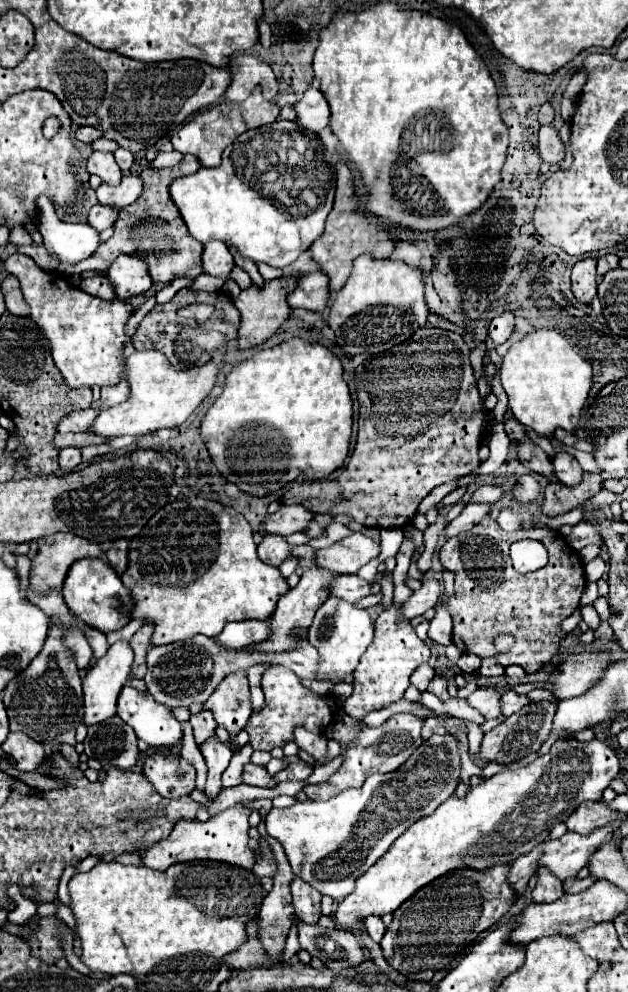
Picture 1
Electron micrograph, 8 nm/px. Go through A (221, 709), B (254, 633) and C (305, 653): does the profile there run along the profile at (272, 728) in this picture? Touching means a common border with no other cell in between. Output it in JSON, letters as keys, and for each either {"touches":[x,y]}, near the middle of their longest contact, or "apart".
{"A":{"touches":[248,721]},"B":"apart","C":{"touches":[287,667]}}

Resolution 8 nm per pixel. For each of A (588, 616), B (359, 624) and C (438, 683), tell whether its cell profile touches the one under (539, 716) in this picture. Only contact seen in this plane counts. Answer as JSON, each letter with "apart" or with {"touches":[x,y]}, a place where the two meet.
{"A":"apart","B":"apart","C":"apart"}

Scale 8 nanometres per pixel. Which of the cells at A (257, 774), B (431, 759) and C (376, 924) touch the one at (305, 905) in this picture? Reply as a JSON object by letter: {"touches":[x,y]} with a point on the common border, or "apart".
{"A":"apart","B":{"touches":[309,884]},"C":"apart"}

